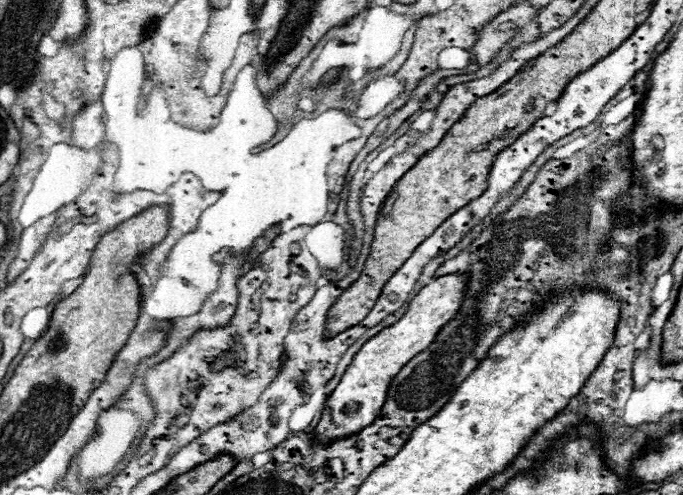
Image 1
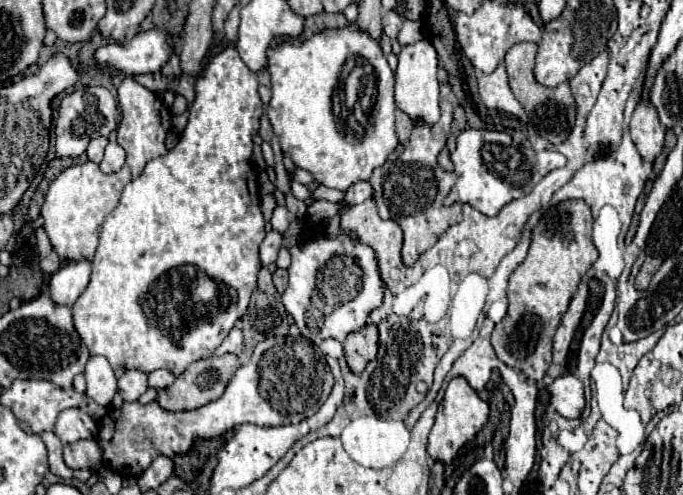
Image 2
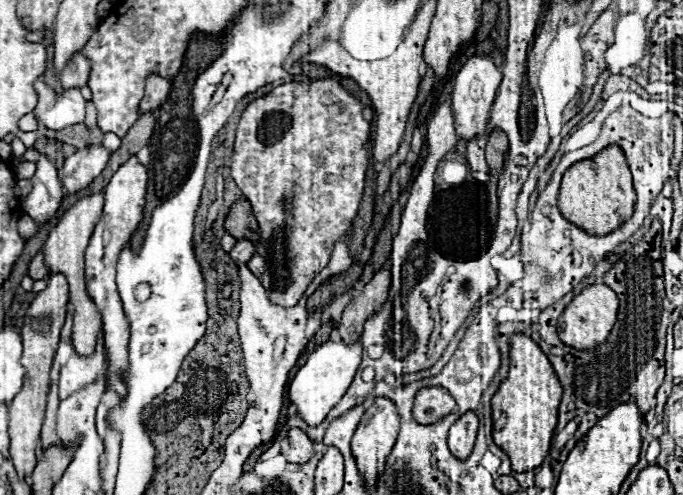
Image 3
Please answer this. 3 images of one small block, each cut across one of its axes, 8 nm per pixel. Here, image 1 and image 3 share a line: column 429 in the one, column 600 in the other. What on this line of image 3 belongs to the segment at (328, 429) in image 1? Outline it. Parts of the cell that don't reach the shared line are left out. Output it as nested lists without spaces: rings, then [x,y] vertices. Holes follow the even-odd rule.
[[[594,284],[582,290],[560,316],[560,340],[576,350],[594,350],[604,344],[618,314],[618,296],[606,284]]]

